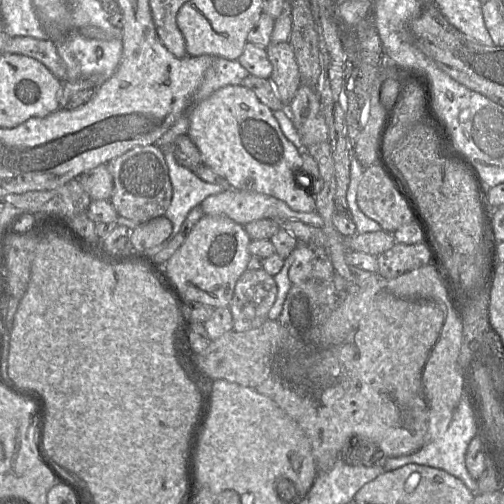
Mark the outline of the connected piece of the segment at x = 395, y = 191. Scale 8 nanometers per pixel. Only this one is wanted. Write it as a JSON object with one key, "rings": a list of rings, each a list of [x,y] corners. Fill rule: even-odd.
{"rings":[[[384,165],[364,167],[357,188],[357,204],[387,232],[394,233],[413,221],[418,225],[406,197]]]}

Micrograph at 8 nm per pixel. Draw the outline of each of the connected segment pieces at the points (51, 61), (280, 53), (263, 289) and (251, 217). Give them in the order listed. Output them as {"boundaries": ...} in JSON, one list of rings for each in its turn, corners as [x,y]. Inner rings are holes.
{"boundaries":[[[[10,37],[2,53],[20,54],[34,58],[59,81],[67,81],[65,64],[57,53],[55,41],[51,38],[39,40],[32,37]]],[[[271,42],[266,52],[273,66],[270,80],[283,105],[287,106],[302,84],[293,49],[288,42]]],[[[246,269],[236,282],[229,304],[235,332],[262,325],[275,302],[277,285],[263,269]]],[[[231,188],[207,197],[200,206],[204,215],[226,216],[242,226],[261,219],[299,220],[321,228],[324,224],[317,212],[297,212],[275,197],[248,190]]]]}

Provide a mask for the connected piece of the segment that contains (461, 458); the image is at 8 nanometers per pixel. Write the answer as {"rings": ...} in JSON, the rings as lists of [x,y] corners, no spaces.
{"rings":[[[463,392],[462,397],[456,409],[454,410],[452,419],[447,429],[443,433],[438,435],[437,438],[428,441],[415,453],[398,457],[387,457],[386,463],[383,467],[385,472],[398,469],[407,464],[419,464],[441,469],[460,479],[475,496],[478,494],[478,484],[477,481],[474,480],[469,474],[465,463],[465,456],[468,445],[475,435],[476,433],[472,413],[466,399],[466,395]]]}

